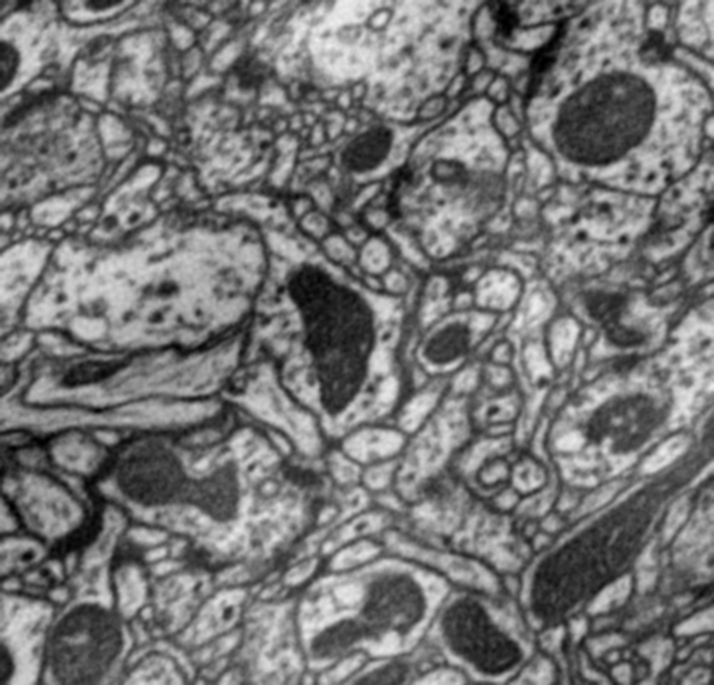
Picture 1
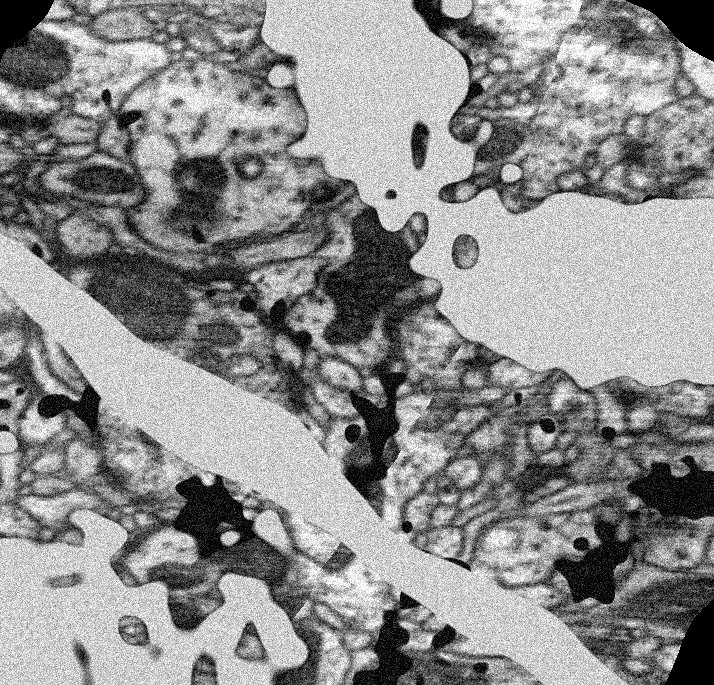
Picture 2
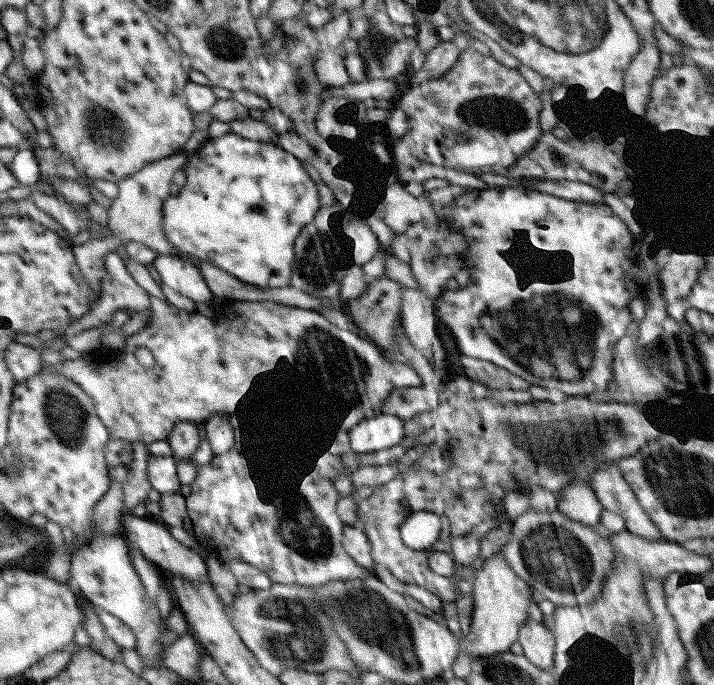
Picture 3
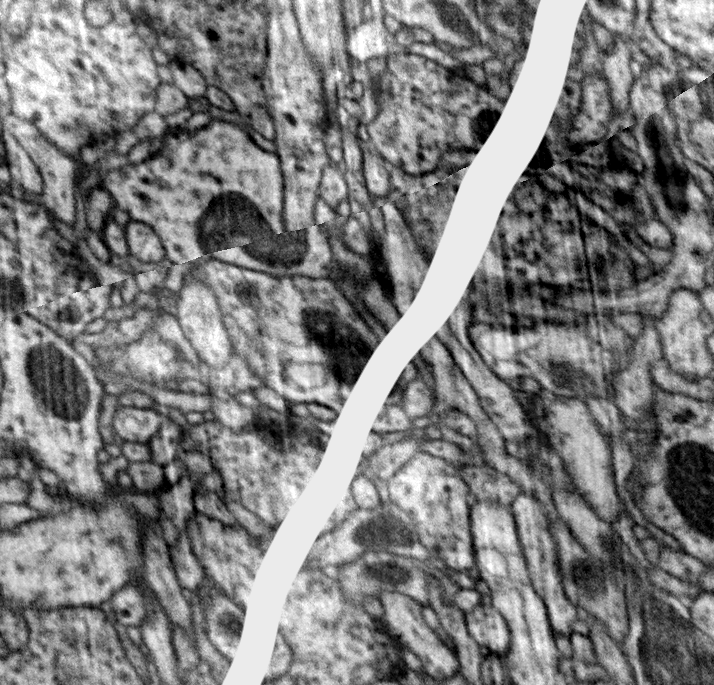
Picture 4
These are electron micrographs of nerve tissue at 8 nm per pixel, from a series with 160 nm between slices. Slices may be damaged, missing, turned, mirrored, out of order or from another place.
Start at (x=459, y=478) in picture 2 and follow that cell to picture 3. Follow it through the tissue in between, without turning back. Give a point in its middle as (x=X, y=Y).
(x=185, y=439)

